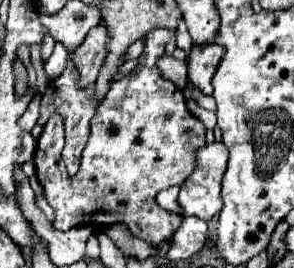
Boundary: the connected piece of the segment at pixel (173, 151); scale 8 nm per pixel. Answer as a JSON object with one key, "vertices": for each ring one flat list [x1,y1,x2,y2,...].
{"vertices":[[167,27,151,29,145,35,145,49,137,59,137,67,113,81,99,103,91,119,91,135,81,155,81,167,67,183,63,183,64,164,59,163,65,144,63,118,53,114,45,123,33,161,45,199,55,211,55,229,69,231,77,225,125,223,137,237,159,245,163,239,173,237,181,225,177,213,169,213,155,203,155,195,185,183,195,169,197,151,207,141,205,125,187,109,183,91,165,79,157,67,171,39,175,39,175,31]]}

